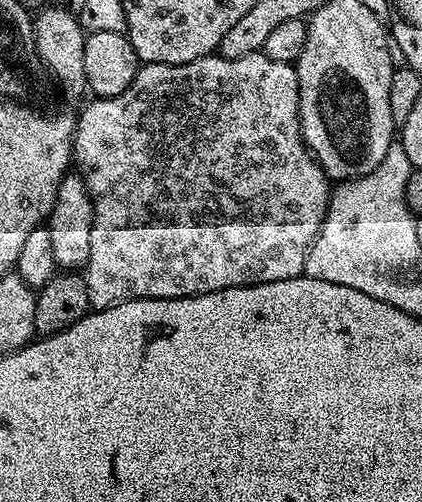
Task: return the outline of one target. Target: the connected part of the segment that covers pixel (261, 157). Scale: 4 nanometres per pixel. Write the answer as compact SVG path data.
M261 51L240 59L211 55L179 65L143 64L128 91L120 91L120 95L115 97L99 97L91 102L91 105L83 107L82 114L77 114L72 138L73 164L86 185L90 200L94 202L92 251L84 270L91 310L107 309L125 301L139 301L142 297L192 297L305 274L306 256L326 218L332 182L302 142L298 70L293 64L268 59Z

